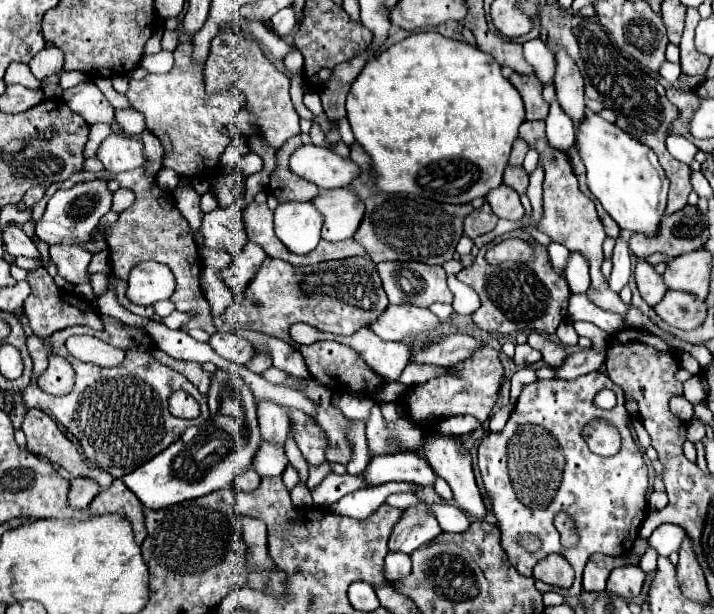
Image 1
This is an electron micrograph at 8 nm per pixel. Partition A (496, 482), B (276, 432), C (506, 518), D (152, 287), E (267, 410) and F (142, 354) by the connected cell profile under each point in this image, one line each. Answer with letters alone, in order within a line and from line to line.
A C
B E
D
F

